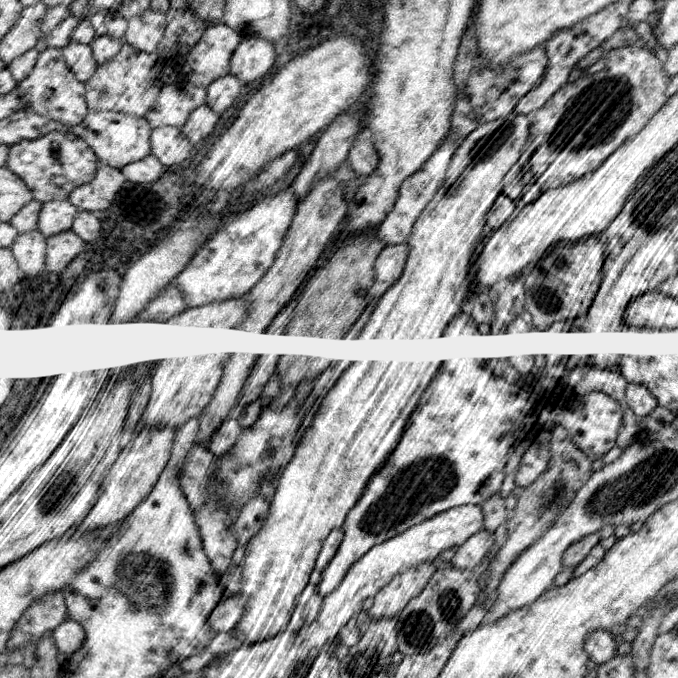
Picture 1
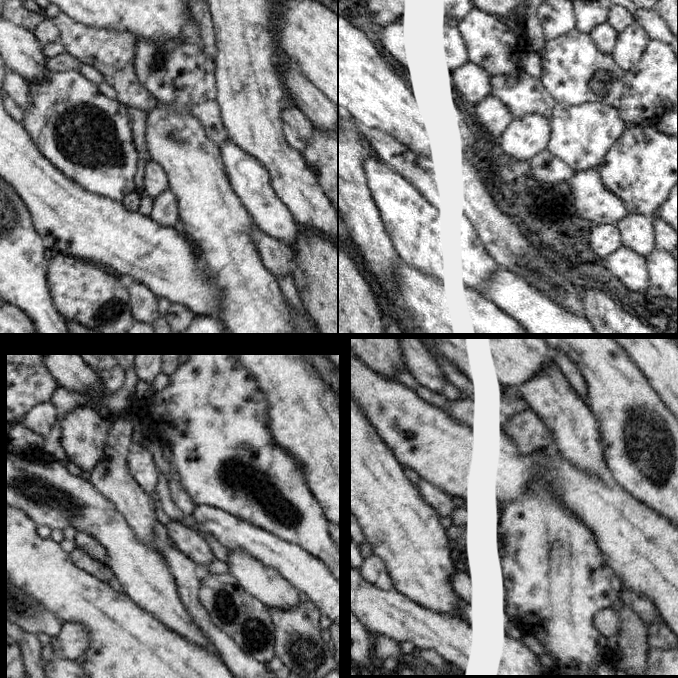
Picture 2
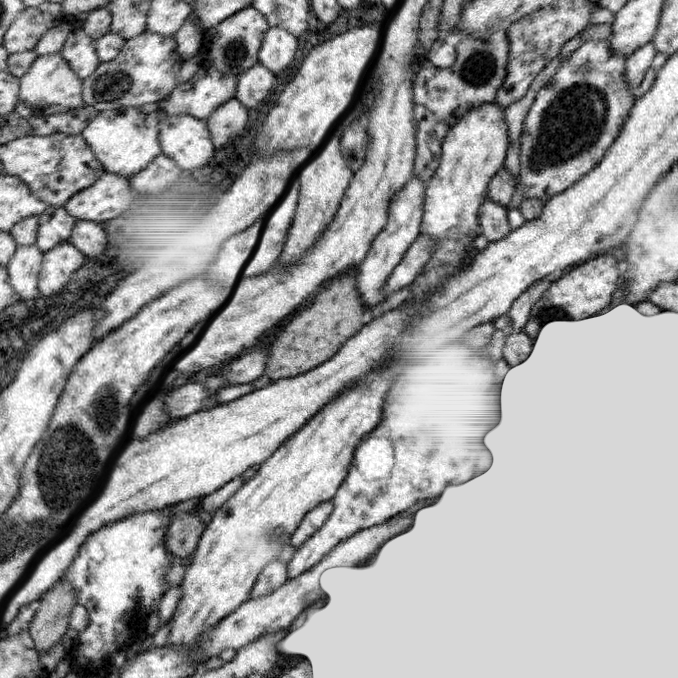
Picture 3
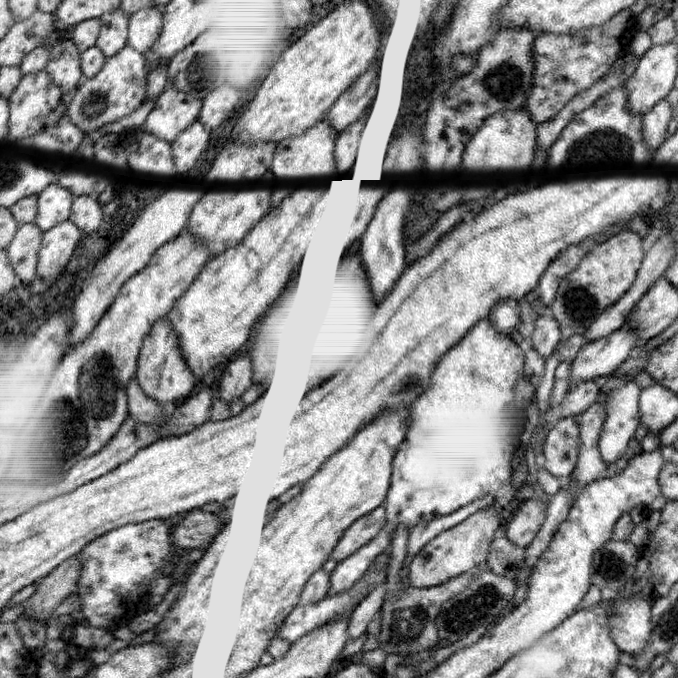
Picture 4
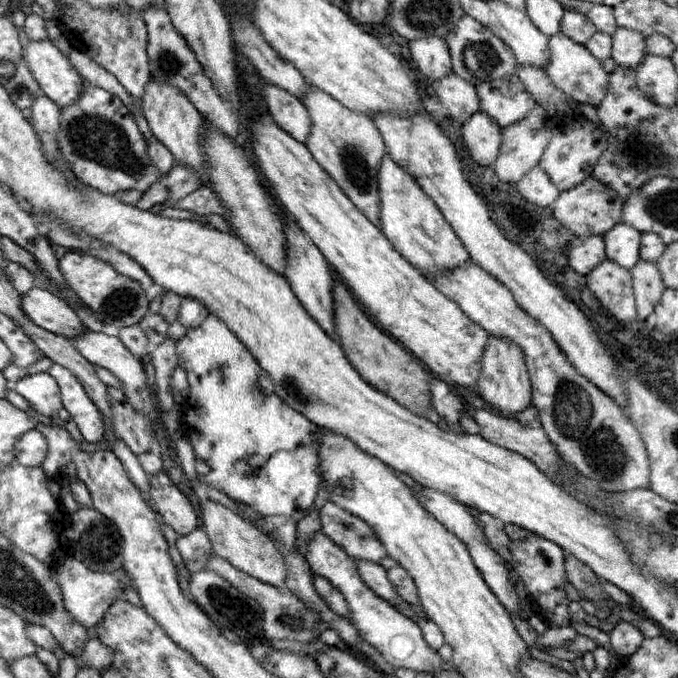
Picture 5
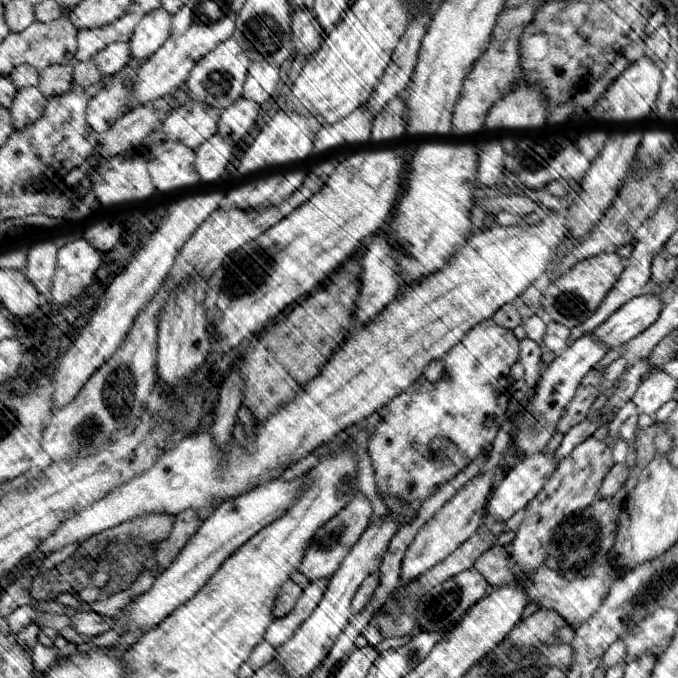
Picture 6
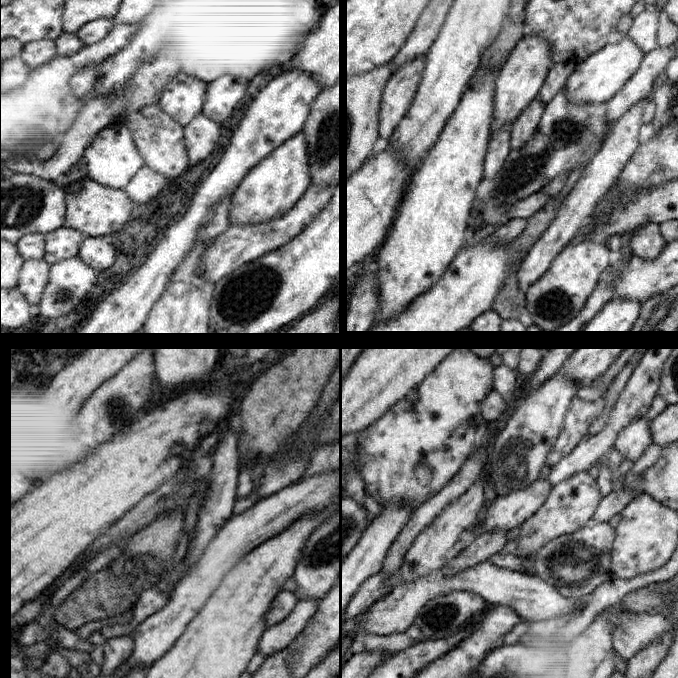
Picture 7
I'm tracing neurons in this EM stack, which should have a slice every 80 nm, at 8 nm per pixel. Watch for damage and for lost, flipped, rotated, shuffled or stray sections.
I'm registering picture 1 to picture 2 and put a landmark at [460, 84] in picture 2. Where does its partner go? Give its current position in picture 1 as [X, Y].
[233, 100]

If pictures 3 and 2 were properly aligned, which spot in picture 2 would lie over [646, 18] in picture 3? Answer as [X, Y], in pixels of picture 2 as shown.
[15, 51]

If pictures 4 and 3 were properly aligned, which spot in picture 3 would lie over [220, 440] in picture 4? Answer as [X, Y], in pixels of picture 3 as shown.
[202, 430]

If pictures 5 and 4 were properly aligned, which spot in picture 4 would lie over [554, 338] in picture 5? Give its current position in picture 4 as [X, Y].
[112, 304]

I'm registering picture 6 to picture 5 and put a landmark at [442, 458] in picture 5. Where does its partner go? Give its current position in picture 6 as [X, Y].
[244, 458]

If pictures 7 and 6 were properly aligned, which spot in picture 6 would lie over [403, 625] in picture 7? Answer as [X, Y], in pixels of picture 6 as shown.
[405, 614]

